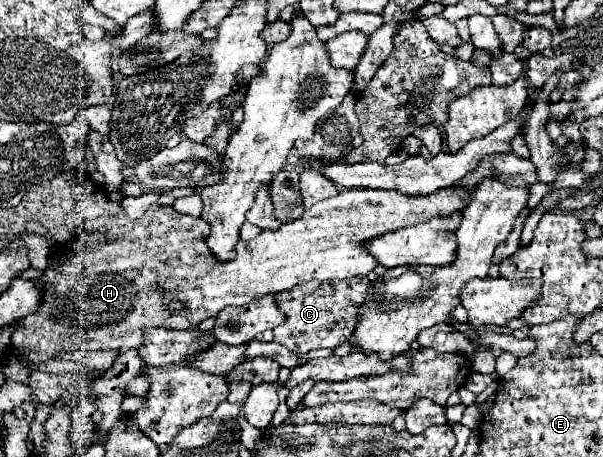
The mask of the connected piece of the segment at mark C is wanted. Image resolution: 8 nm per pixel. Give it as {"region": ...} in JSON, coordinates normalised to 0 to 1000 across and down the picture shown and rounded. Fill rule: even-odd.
{"region":[[[604,602],[574,611],[527,615],[524,611],[491,624],[481,637],[454,646],[458,667],[474,689],[474,707],[458,716],[454,746],[491,772],[511,772],[517,764],[557,764],[577,737],[594,702],[594,681],[604,672],[617,632],[614,611]]]}

